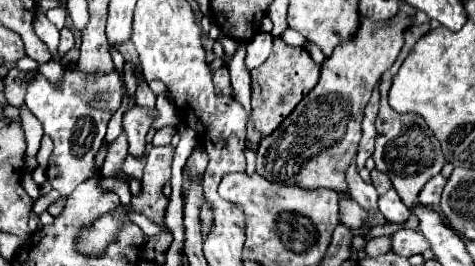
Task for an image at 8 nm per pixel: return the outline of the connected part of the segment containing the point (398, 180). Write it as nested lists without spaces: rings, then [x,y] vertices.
[[[423,23],[423,25],[413,25],[407,33],[405,33],[405,45],[395,61],[395,65],[391,69],[387,69],[381,77],[381,85],[379,85],[379,91],[381,91],[381,107],[379,107],[379,115],[377,115],[377,137],[375,137],[375,153],[373,153],[373,159],[375,159],[375,165],[377,169],[381,169],[381,173],[385,173],[393,187],[397,189],[401,201],[407,205],[407,207],[413,207],[415,201],[417,201],[417,195],[419,191],[423,189],[423,185],[441,173],[443,165],[445,165],[445,157],[441,153],[441,145],[439,141],[433,137],[431,129],[425,125],[425,121],[421,117],[417,117],[417,113],[397,113],[395,109],[391,109],[389,101],[387,101],[387,93],[389,93],[389,87],[391,87],[391,81],[393,81],[393,75],[397,73],[397,69],[401,67],[403,59],[409,55],[409,51],[413,49],[413,45],[431,31],[429,23]]]

